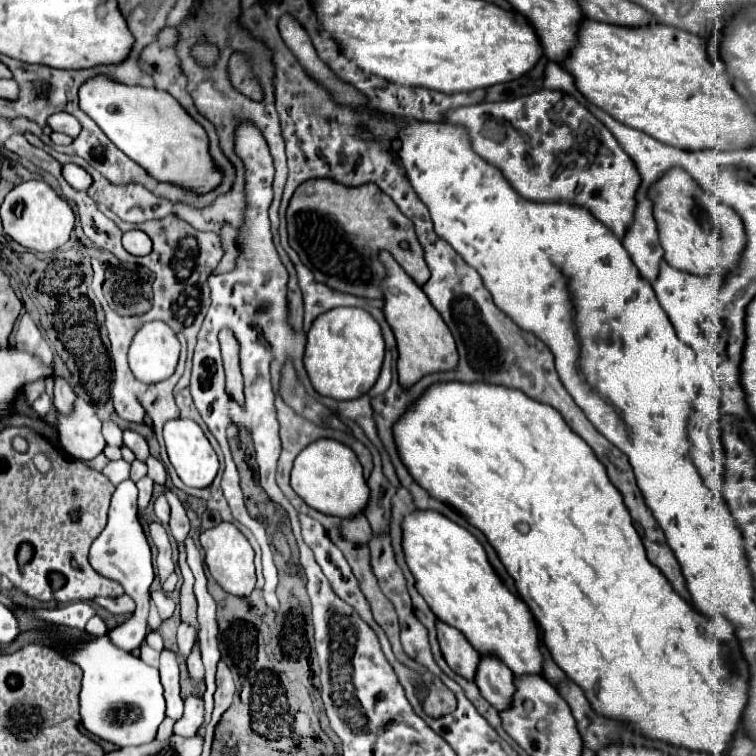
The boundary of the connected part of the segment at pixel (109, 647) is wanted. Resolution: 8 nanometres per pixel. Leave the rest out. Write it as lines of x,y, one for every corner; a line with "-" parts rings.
105,635
92,637
73,646
62,645
58,652
83,669
79,713
81,723
89,733
117,747
143,745
155,739
157,727
165,717
163,687
155,667
149,667
139,657
115,647

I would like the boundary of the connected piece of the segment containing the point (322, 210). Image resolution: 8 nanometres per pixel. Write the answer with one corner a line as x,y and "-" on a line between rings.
333,179
305,181
289,201
287,233
289,245
299,253
303,265
313,271
315,281
349,295
381,299
379,283
385,277
385,267
379,261
381,249
387,249
415,283
423,285
429,279
411,219
375,183
347,187

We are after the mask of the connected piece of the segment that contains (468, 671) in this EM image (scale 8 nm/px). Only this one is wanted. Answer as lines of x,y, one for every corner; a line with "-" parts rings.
435,621
437,627
437,639
441,645
441,653
447,661
447,665
467,677
473,679
475,677
475,669
477,669
477,661
479,661
479,653
471,647
471,643
465,639
465,635
461,635
455,627
443,623
443,621

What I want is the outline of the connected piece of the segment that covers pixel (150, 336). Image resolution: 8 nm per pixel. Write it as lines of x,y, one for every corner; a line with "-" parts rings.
163,321
145,323
129,347
129,367
141,383
159,383
173,375
179,359
179,341

